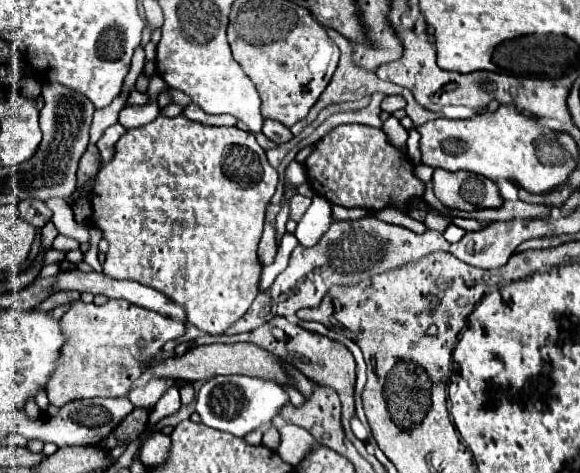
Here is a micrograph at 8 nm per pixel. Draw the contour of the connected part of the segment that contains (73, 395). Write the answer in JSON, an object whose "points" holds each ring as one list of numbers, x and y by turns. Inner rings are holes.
{"points":[[110,299,104,305,72,303,70,311,62,317,62,331,68,339,48,383,48,399,54,407,76,399,104,397,104,371,146,371,162,345,182,337,186,327,180,321,166,319,124,299]]}

